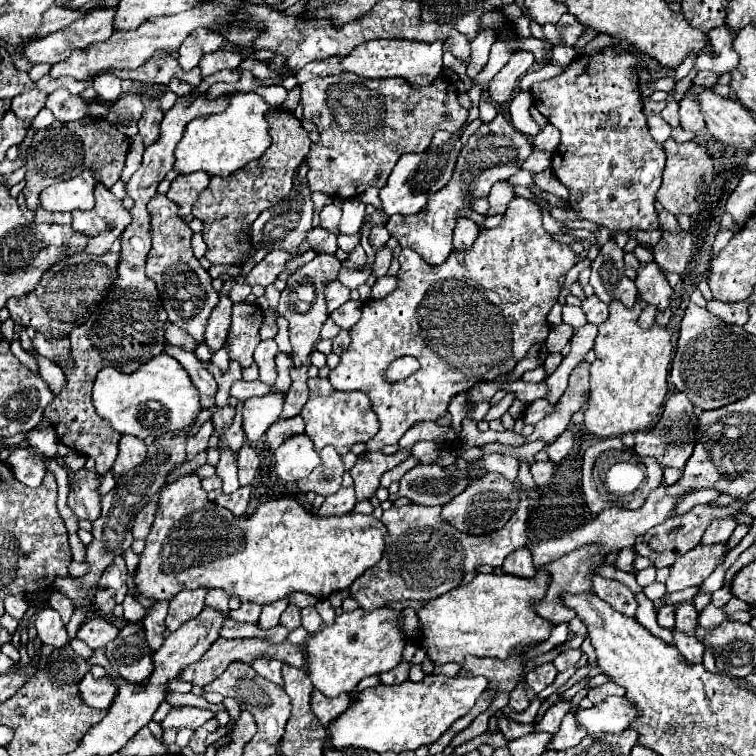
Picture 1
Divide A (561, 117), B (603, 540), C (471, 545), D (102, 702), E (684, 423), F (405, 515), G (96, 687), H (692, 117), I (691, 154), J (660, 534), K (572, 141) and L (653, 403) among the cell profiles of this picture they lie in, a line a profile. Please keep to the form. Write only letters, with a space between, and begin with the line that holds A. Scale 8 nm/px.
A K
B
C F
D G
E
H
I
J
L

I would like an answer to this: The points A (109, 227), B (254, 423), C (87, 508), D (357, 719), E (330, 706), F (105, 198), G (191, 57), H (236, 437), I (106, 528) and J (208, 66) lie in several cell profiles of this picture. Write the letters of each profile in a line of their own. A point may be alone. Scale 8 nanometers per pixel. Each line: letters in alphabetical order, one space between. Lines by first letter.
A F
B
C
D
E
G
H
I
J

